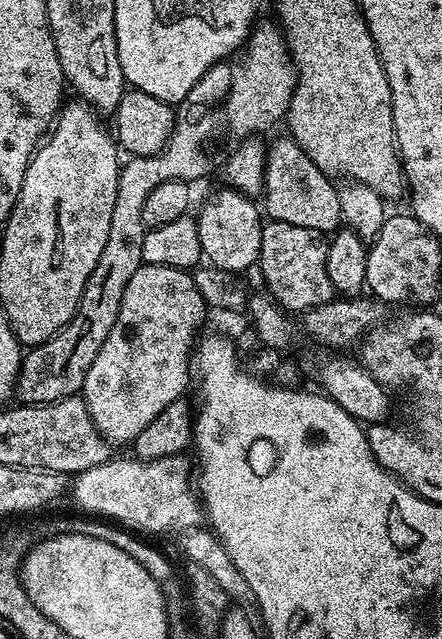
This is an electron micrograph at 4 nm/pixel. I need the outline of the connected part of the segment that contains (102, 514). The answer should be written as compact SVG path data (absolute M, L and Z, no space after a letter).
M178 454L154 460L111 458L105 464L76 473L71 480L71 496L73 492L74 502L85 511L82 513L119 522L120 527L134 533L180 534L188 528L198 527L203 520L203 505L195 491L195 472L187 457Z

